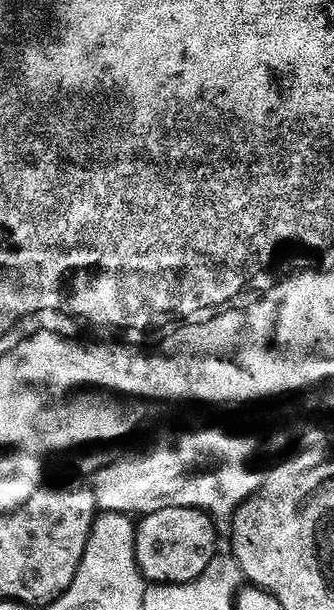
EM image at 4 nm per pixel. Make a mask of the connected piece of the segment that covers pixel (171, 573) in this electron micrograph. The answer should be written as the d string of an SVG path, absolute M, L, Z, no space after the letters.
M192 507L160 509L137 524L136 553L142 578L150 585L184 585L196 581L219 554L215 520Z

